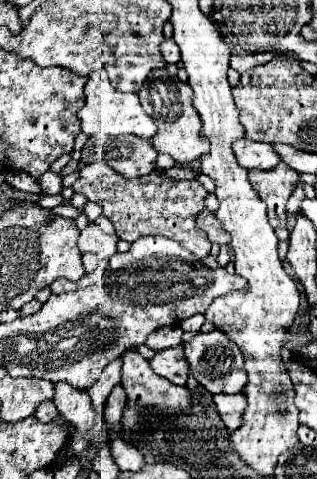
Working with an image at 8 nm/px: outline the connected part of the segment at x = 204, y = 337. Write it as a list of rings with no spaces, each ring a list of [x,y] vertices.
[[[220,330],[212,332],[198,332],[190,342],[184,344],[184,358],[194,374],[194,378],[210,392],[210,394],[236,394],[248,382],[244,370],[244,358],[240,348]]]

